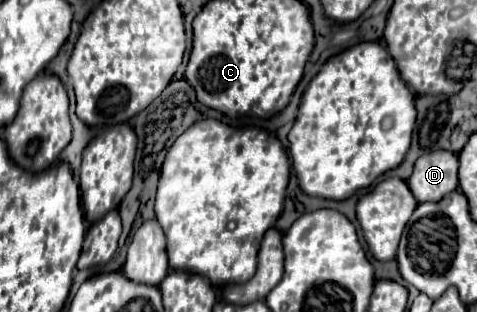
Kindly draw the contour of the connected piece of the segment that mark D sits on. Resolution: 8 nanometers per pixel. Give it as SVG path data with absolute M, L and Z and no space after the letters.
M434 150L416 160L408 186L418 202L440 200L458 188L458 156L448 150Z

